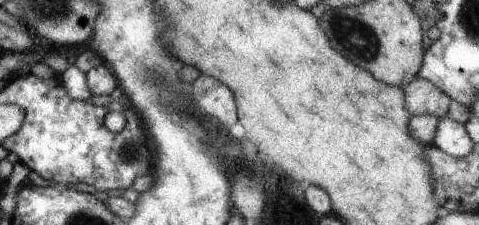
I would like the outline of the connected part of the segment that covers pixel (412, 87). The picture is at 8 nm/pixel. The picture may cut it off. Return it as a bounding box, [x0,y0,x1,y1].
[402,76,450,118]

